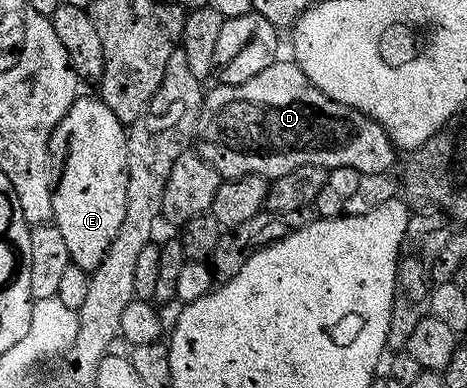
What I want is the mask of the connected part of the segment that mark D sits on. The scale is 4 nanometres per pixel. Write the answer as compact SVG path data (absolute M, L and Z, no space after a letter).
M276 60L264 72L244 80L244 84L214 87L205 91L202 111L198 113L196 150L223 179L243 178L249 174L273 180L305 166L351 166L361 174L384 174L391 169L396 147L386 129L376 120L364 116L358 110L348 108L322 92L304 76L293 60Z

